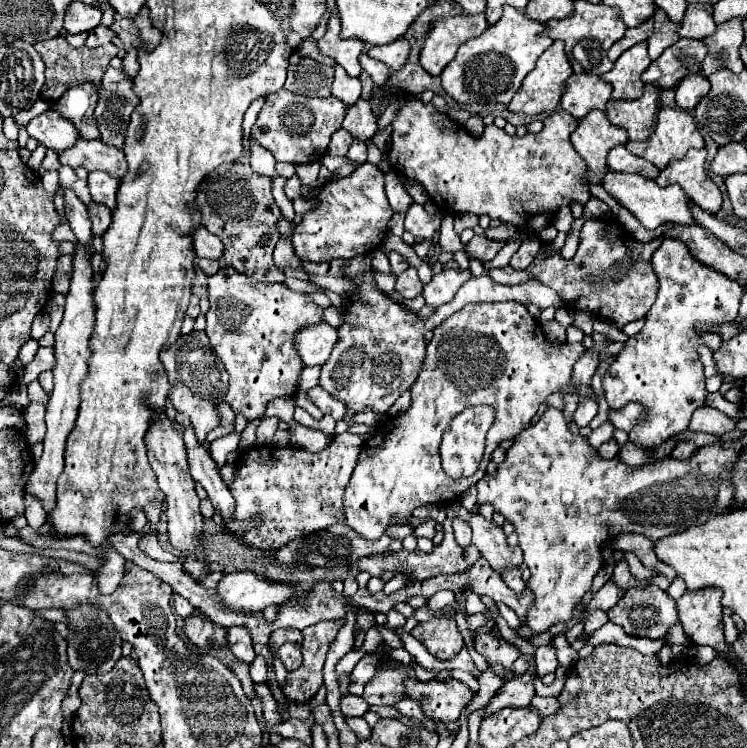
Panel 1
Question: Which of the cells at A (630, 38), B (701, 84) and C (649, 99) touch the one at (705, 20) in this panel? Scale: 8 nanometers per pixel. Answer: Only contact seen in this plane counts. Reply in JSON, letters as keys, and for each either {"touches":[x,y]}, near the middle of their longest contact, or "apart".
{"A":"apart","B":"apart","C":"apart"}

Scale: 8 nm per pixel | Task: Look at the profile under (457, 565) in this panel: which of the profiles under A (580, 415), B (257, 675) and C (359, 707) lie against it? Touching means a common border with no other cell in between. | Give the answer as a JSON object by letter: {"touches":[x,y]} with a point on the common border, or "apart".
{"A":"apart","B":"apart","C":"apart"}

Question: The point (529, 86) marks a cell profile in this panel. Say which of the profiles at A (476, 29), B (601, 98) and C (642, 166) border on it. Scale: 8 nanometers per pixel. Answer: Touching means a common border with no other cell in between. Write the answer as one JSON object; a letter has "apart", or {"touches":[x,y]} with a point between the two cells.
{"A":"apart","B":{"touches":[564,89]},"C":"apart"}

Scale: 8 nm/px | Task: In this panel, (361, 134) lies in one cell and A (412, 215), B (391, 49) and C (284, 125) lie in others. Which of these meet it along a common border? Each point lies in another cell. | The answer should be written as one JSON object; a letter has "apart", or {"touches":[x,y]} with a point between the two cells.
{"A":"apart","B":"apart","C":{"touches":[344,117]}}

